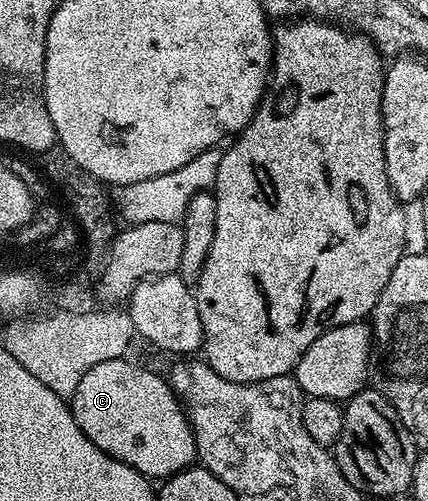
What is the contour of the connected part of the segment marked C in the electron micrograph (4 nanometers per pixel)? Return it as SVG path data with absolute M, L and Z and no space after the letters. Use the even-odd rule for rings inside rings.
M125 357L114 361L102 361L102 365L94 365L94 369L90 369L90 373L86 373L86 377L82 377L82 381L78 381L78 389L74 389L74 393L70 397L72 416L74 421L78 421L78 429L82 429L82 433L86 433L86 437L90 437L90 441L94 441L94 445L98 445L98 449L102 449L102 453L130 465L136 471L147 475L149 480L163 481L169 475L176 475L179 471L184 471L197 462L196 438L192 432L192 424L188 421L188 412L184 404L180 402L179 395L172 390L171 382L165 376L163 379L158 372L147 371L146 368L139 367L138 364L131 363L130 360L131 358Z

